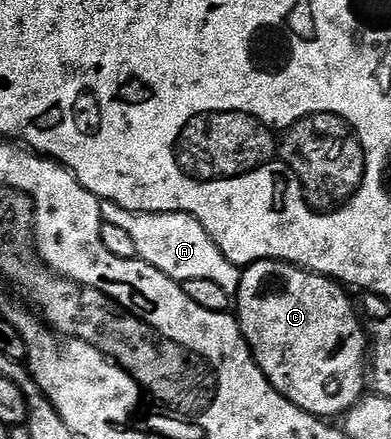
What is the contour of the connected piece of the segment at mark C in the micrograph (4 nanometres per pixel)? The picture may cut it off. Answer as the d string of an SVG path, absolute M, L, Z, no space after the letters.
M261 259L242 271L236 296L238 324L264 377L292 405L319 417L345 416L363 399L368 387L368 367L362 364L368 359L368 335L366 339L363 316L346 291L343 284L328 275L318 275L280 259Z

